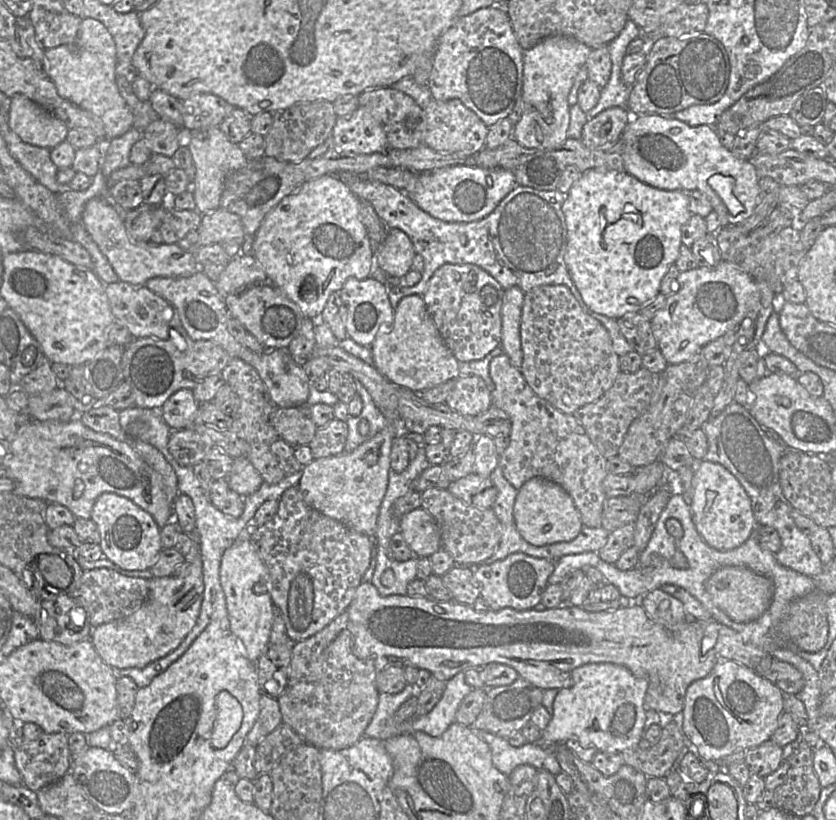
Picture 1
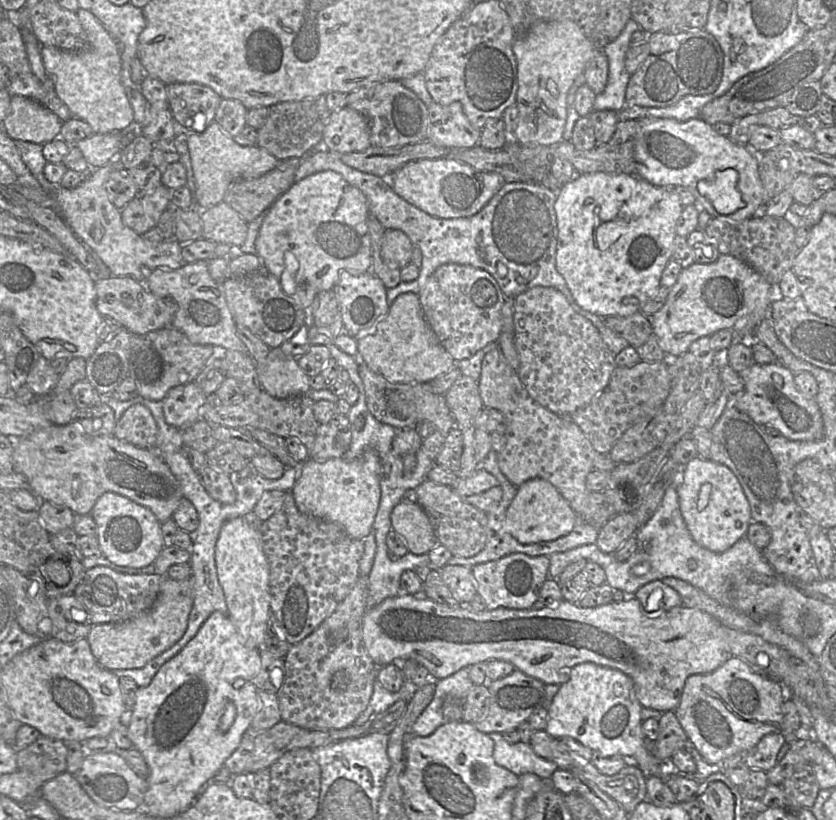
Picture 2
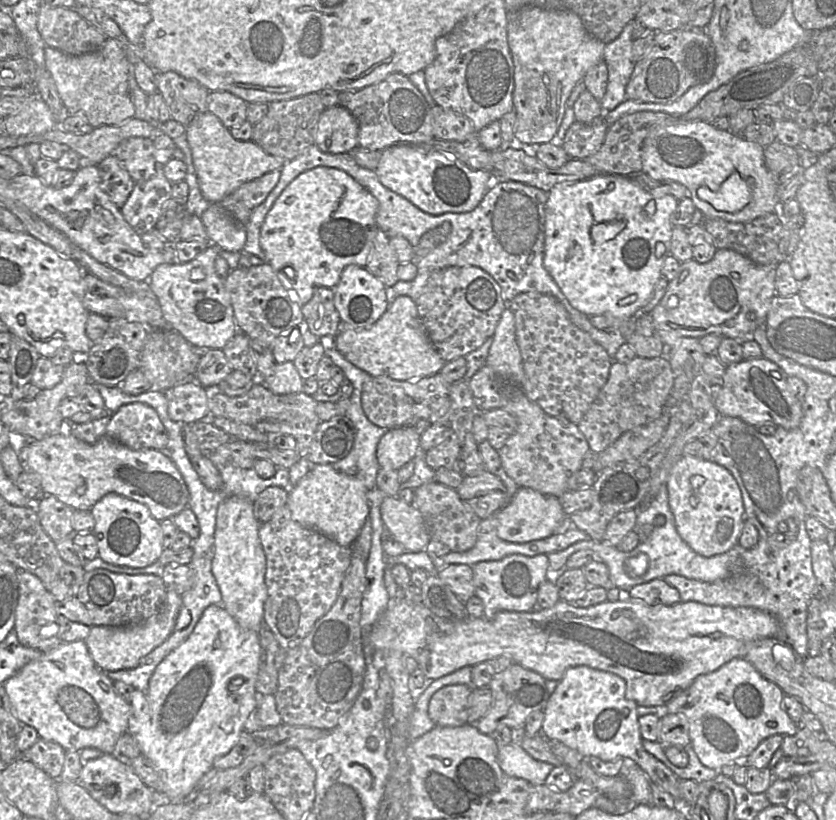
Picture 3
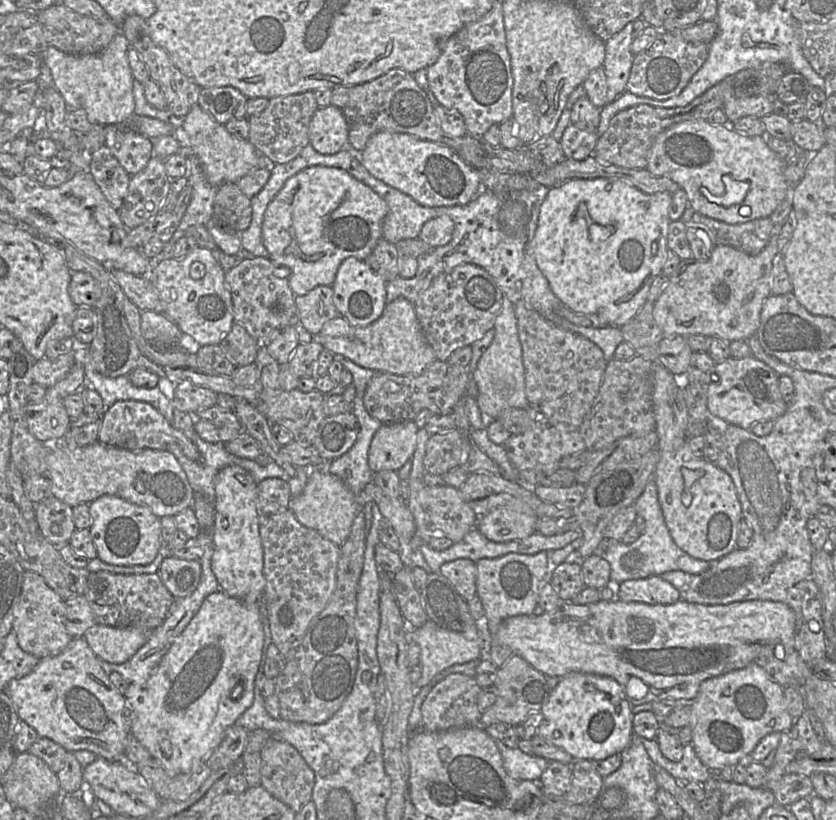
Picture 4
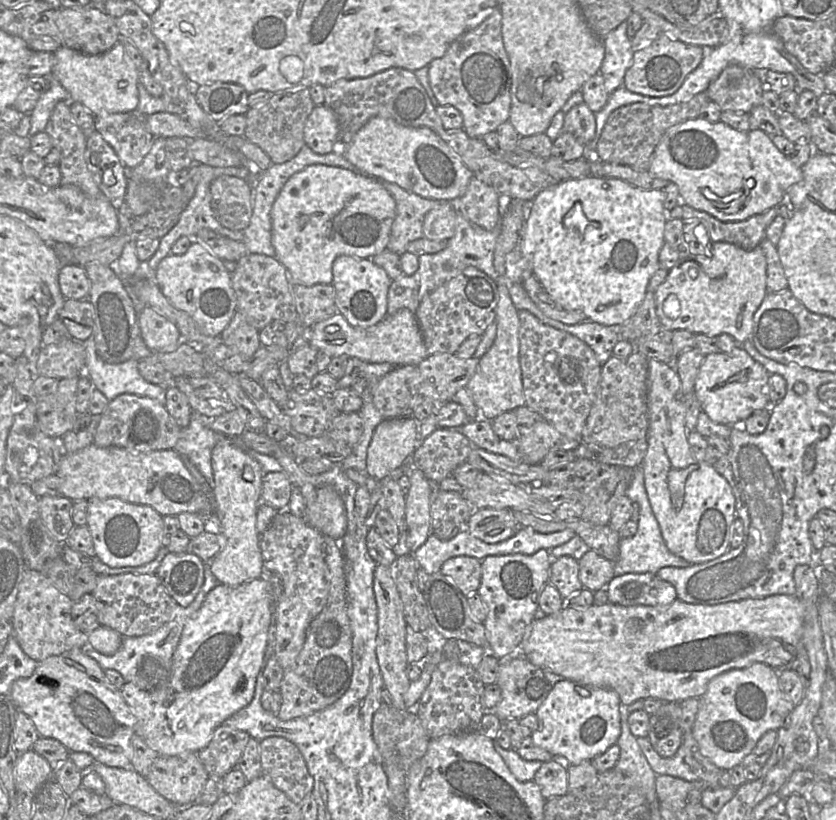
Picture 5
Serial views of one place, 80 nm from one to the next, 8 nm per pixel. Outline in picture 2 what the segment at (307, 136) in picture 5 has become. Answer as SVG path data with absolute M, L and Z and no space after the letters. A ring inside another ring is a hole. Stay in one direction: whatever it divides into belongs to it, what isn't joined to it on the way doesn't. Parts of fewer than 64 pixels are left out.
M349 107L331 111L323 130L322 145L329 151L339 153L368 149L372 145L367 119Z

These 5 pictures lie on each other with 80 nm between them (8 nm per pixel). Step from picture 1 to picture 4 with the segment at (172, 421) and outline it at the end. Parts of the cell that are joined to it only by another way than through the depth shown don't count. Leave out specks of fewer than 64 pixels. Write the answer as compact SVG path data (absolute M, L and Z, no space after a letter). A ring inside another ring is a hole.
M184 380L174 388L174 398L171 403L173 409L194 415L198 411L215 406L217 393Z

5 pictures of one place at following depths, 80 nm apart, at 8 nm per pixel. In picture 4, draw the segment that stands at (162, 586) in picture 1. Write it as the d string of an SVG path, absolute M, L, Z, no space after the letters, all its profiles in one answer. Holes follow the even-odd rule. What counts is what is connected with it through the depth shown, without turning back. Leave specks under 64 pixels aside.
M95 624L82 638L99 660L121 664L128 661L146 643L150 632L134 627Z

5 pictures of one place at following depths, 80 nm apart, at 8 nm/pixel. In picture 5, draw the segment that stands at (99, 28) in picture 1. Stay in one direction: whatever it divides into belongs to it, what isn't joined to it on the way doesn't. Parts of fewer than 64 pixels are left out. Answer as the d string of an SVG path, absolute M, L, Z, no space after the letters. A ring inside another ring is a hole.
M121 40L102 54L88 55L64 46L54 54L52 75L68 91L71 101L81 103L94 116L137 109L139 70L128 57Z

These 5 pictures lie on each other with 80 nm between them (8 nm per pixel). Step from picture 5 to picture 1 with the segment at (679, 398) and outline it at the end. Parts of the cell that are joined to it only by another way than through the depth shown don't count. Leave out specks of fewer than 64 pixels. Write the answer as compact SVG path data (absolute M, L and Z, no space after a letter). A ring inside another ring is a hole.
M707 460L694 462L693 496L689 505L695 528L712 548L728 551L744 543L755 531L750 497L737 478L723 465Z

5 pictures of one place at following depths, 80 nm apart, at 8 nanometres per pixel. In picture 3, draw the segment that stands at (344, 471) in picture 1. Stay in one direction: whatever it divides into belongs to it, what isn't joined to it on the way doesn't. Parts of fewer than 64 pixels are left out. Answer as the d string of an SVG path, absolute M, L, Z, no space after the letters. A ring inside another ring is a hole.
M332 464L311 465L309 472L289 490L287 506L293 520L337 542L352 546L370 514L367 489L355 476L336 470Z

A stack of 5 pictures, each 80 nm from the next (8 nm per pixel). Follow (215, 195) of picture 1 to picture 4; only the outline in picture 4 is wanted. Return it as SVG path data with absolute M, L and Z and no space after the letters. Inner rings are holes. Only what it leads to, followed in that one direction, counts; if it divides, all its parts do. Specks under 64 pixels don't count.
M197 103L182 119L181 138L186 141L199 159L210 184L237 183L248 173L258 169L271 169L273 162L257 150L247 139L235 137Z

